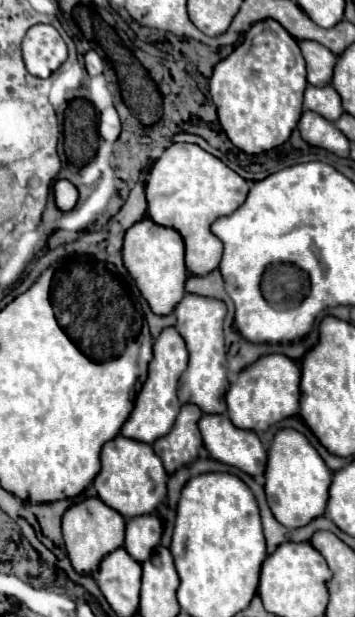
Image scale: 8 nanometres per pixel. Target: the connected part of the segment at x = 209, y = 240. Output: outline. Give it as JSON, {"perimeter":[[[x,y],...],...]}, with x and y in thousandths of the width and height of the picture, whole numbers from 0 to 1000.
{"perimeter":[[[485,232],[434,264],[417,287],[417,352],[496,371],[524,394],[524,433],[541,446],[603,439],[625,417],[625,391],[597,381],[592,365],[631,348],[659,345],[693,323],[704,297],[620,258],[546,232]]]}

